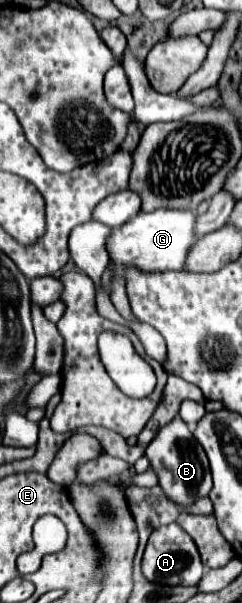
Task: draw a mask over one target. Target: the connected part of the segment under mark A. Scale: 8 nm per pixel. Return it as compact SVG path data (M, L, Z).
M177 523L159 527L151 533L143 561L141 561L141 569L147 581L157 585L171 585L171 587L177 587L177 585L191 587L191 585L197 585L199 579L203 577L203 563L199 559L197 545Z

